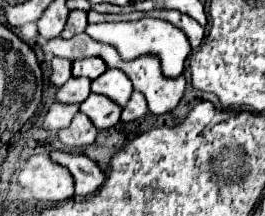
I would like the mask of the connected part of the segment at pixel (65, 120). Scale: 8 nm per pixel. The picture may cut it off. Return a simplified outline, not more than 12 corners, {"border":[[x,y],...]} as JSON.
{"border":[[54,103],[44,129],[58,133],[70,125],[78,105]]}

